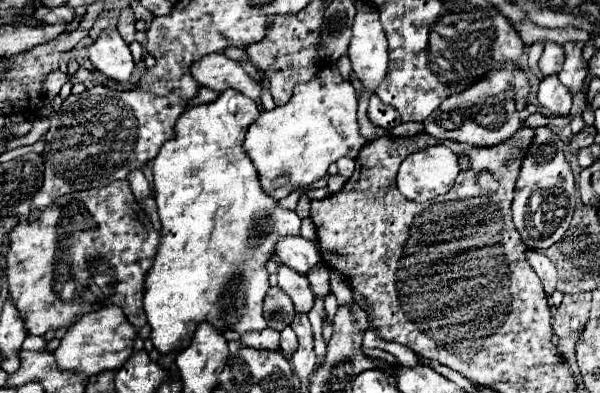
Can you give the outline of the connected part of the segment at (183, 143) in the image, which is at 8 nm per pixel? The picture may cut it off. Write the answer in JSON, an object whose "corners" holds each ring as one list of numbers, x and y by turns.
{"corners":[[233,89,223,91,217,101,187,109,175,125,175,139,169,139,153,161,153,189,161,219,161,243,155,261,145,275,143,309,151,327,151,341,163,355,187,349,197,325,205,321,219,333,231,329,239,335,267,327,263,319,263,297,269,289,265,265,271,255,275,255,275,245,281,237,299,235,301,219,295,211,281,209,279,203,263,191,259,173,243,149,245,133,259,115,255,101]]}

